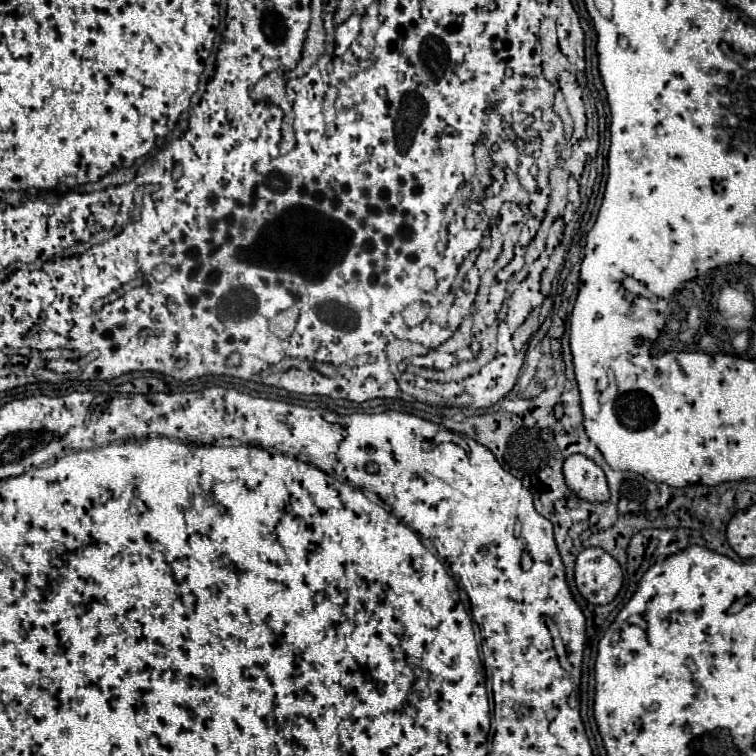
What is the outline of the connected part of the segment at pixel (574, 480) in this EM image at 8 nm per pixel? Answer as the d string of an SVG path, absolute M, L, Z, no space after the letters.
M570 455L564 461L564 479L572 493L590 503L604 503L610 499L604 471L584 455Z

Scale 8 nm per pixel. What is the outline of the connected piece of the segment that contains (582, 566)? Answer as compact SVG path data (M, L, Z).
M588 547L578 555L574 577L580 595L594 605L610 603L622 587L618 561L600 547Z

